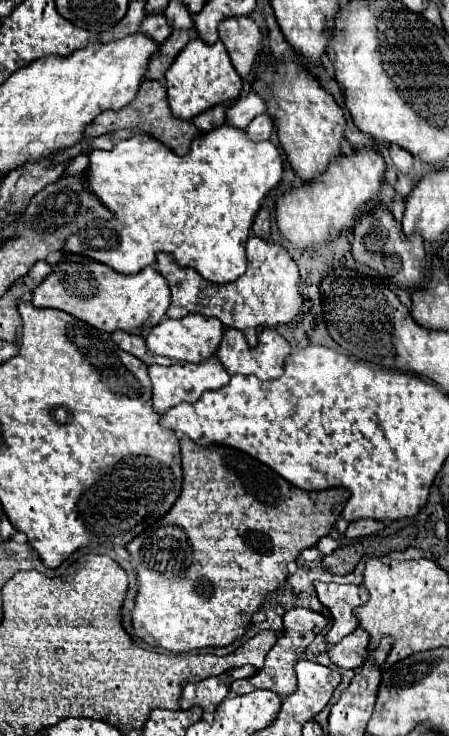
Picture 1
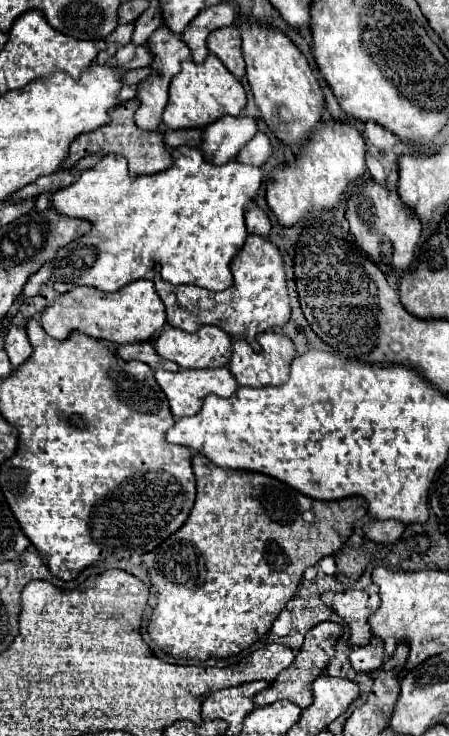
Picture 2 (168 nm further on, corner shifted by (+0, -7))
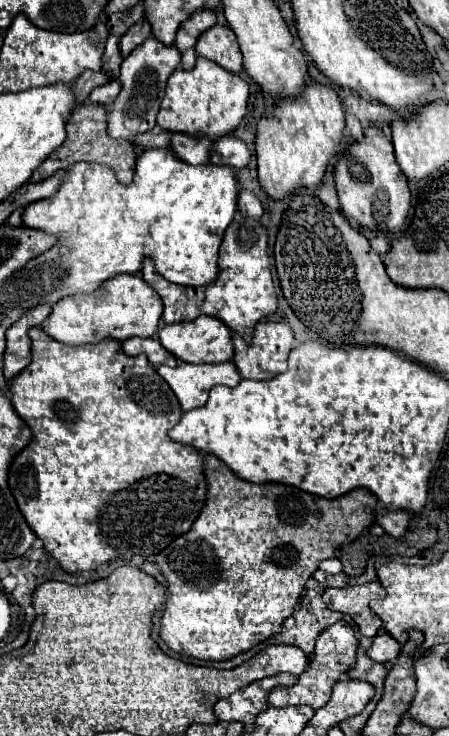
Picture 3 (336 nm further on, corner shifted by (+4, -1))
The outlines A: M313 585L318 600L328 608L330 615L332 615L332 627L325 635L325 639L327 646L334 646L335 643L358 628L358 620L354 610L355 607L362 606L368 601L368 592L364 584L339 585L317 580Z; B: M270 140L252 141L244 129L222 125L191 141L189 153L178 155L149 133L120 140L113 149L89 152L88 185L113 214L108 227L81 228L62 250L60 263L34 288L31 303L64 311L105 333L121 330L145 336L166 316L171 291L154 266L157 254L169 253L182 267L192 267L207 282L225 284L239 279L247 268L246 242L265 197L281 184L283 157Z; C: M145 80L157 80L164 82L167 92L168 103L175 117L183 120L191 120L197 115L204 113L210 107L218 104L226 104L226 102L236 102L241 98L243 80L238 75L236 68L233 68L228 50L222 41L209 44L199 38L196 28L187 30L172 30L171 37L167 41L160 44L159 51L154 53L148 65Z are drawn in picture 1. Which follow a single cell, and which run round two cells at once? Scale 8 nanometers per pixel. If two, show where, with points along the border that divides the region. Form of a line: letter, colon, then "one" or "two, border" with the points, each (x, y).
A: one
B: two, border (62, 251), (91, 257), (126, 274), (153, 265)
C: two, border (198, 38), (192, 38), (179, 51), (178, 55), (166, 69), (164, 81)

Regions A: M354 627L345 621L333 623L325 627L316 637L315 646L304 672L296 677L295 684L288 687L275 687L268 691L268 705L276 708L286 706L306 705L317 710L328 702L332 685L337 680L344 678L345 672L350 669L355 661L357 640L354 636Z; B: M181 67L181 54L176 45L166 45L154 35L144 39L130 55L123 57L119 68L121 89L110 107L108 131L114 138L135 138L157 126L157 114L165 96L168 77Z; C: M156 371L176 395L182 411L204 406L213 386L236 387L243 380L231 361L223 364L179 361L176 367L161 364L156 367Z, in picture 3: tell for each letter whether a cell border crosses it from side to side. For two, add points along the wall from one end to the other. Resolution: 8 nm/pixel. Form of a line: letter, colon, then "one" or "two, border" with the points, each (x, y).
A: one
B: one
C: one

